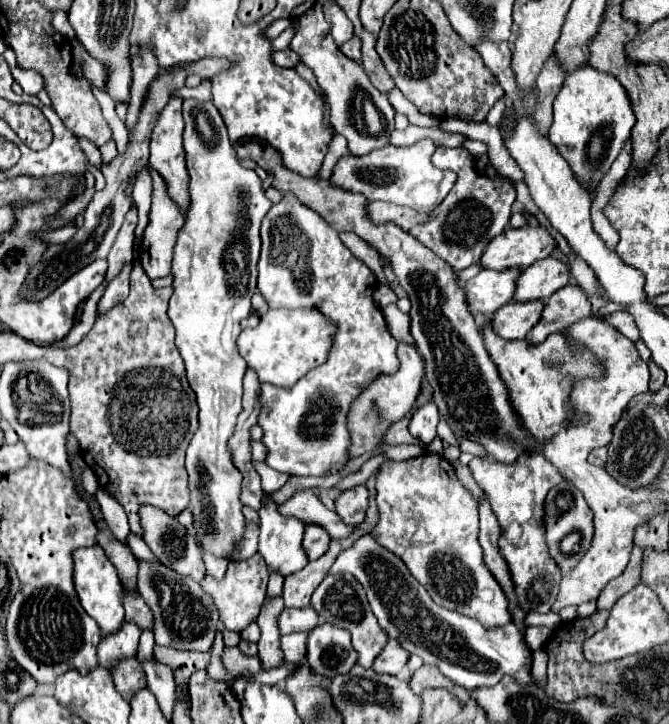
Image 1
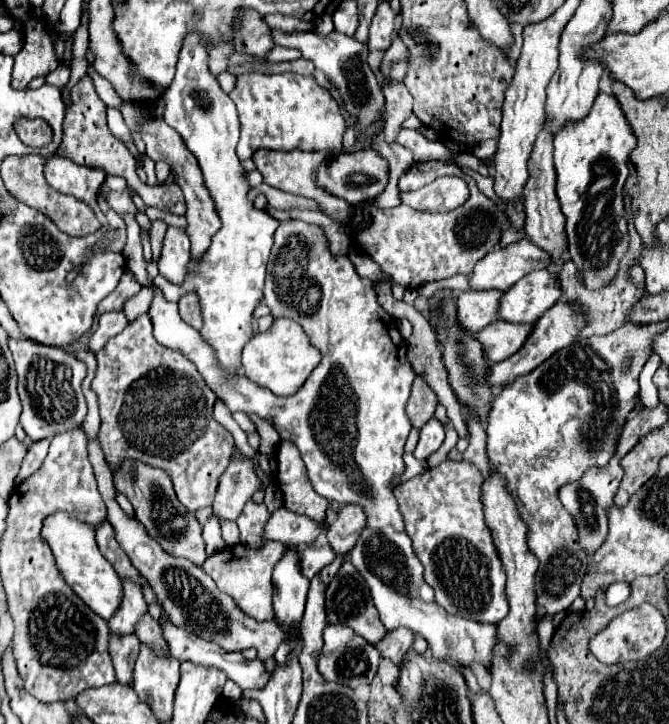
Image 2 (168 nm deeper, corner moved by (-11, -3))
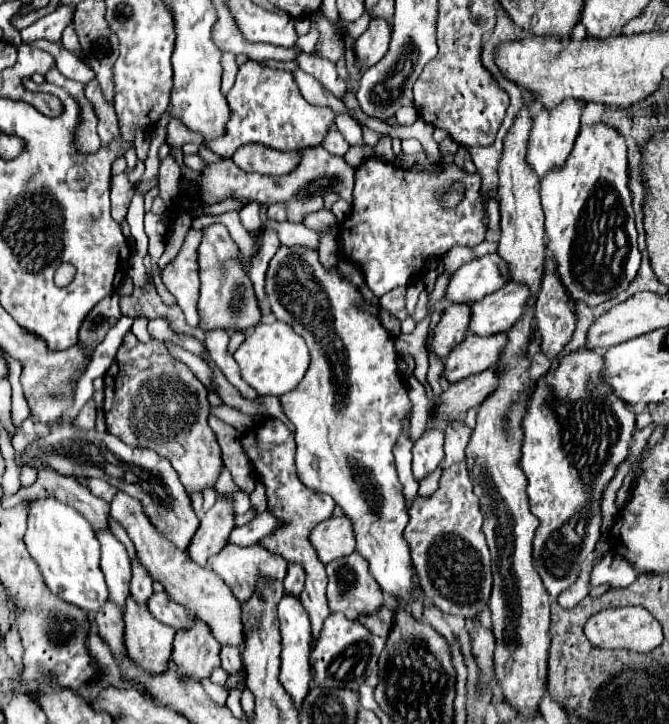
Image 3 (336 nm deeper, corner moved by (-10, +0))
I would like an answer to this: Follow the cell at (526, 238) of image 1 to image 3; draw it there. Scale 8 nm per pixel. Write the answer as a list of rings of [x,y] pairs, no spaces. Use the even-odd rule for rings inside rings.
[[[488,254],[464,264],[452,274],[444,300],[450,304],[472,304],[500,290],[506,282],[510,282],[506,262],[498,254]]]

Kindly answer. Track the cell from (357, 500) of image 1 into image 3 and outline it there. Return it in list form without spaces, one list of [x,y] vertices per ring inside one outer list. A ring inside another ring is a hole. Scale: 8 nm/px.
[[[332,516],[326,522],[320,522],[310,532],[310,542],[322,564],[328,564],[334,558],[352,554],[354,546],[356,546],[354,530],[346,516],[342,516],[342,518]]]

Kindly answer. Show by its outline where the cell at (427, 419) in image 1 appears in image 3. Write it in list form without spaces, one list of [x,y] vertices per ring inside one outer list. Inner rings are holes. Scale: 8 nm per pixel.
[[[428,428],[422,438],[416,440],[412,452],[414,452],[414,460],[412,460],[412,474],[416,478],[416,482],[420,482],[422,478],[426,478],[430,472],[434,472],[442,458],[444,458],[444,432],[442,428]]]

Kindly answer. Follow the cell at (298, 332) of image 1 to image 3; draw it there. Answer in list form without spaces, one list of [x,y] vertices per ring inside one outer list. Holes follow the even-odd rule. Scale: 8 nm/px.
[[[276,320],[270,324],[260,322],[240,344],[240,348],[234,354],[234,360],[240,366],[240,376],[242,380],[252,386],[260,396],[272,394],[272,396],[282,396],[298,386],[298,382],[304,378],[310,356],[304,340],[284,322]]]

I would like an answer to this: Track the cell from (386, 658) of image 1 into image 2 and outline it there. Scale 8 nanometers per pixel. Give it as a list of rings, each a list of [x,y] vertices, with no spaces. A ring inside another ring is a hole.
[[[399,627],[395,631],[389,631],[387,637],[383,637],[383,641],[377,643],[377,649],[379,649],[381,657],[391,659],[399,667],[399,665],[403,665],[403,657],[411,649],[413,641],[415,641],[415,635],[409,629]]]

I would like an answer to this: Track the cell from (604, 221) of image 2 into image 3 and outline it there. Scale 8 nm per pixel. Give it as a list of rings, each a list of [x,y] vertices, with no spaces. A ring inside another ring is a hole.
[[[600,122],[580,128],[566,164],[542,178],[540,194],[546,214],[548,250],[570,300],[600,306],[604,300],[624,292],[640,268],[628,190],[626,140]]]

